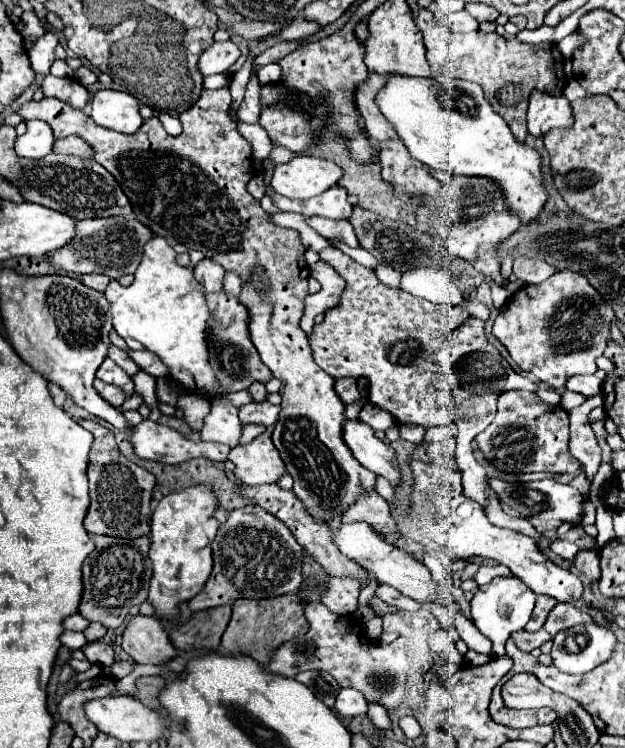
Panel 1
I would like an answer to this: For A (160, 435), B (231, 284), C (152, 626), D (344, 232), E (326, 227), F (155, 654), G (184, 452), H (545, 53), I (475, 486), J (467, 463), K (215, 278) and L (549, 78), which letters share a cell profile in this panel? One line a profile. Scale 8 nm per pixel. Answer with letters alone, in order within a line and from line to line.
A G
B
C F
D E
H L
I J
K

